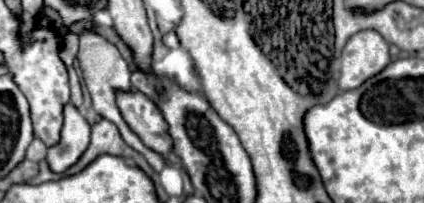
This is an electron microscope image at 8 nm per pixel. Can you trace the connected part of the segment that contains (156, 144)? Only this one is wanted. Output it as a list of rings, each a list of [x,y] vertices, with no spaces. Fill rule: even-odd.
[[[119,92],[117,104],[125,122],[143,140],[145,146],[161,156],[173,152],[173,138],[169,134],[169,126],[153,100],[149,100],[141,92]]]

